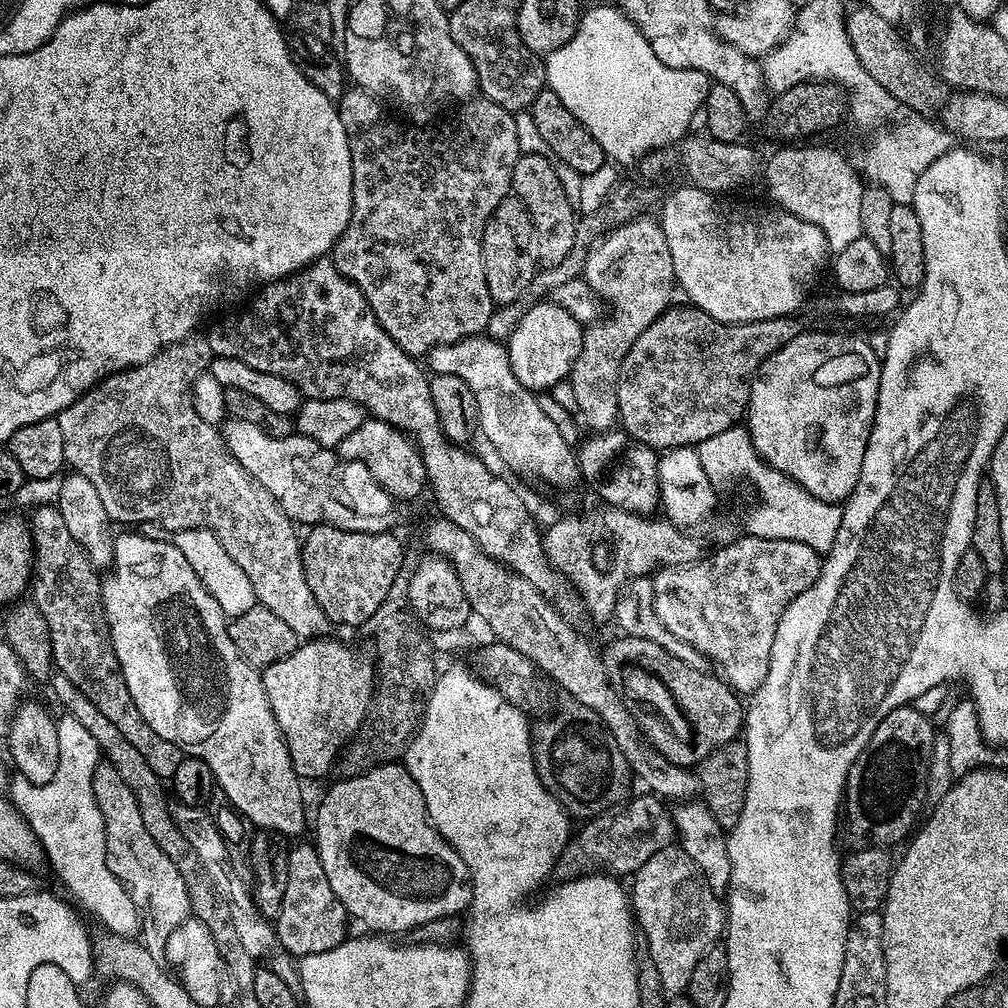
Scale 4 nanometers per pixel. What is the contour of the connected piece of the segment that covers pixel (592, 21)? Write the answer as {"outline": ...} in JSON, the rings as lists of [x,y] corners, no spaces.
{"outline":[[[619,7],[592,8],[580,17],[576,33],[558,50],[546,57],[546,84],[562,98],[562,106],[594,134],[605,157],[617,165],[639,162],[650,152],[667,149],[685,139],[692,119],[704,107],[710,81],[705,72],[697,68],[678,68],[664,64],[654,54],[650,42],[628,21]]]}

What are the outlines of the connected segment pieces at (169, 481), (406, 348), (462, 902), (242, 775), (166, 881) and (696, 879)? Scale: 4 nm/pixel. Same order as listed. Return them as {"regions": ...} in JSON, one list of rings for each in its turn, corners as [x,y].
{"regions":[[[[190,335],[185,340],[179,340],[178,343],[170,345],[169,348],[163,348],[158,354],[154,354],[154,358],[150,358],[138,366],[124,368],[120,372],[104,377],[89,392],[84,392],[70,406],[66,406],[66,410],[62,410],[60,415],[55,417],[58,426],[62,426],[62,439],[66,441],[66,461],[75,471],[80,472],[86,478],[90,478],[94,490],[98,490],[98,498],[102,498],[102,506],[106,506],[106,514],[117,525],[161,524],[162,527],[169,528],[169,533],[172,534],[182,530],[194,530],[195,528],[210,530],[218,538],[218,542],[222,542],[226,554],[230,554],[230,558],[234,558],[234,562],[238,562],[242,574],[246,574],[246,578],[250,578],[250,586],[254,586],[254,594],[258,604],[261,604],[266,610],[274,610],[274,614],[278,614],[278,618],[282,618],[282,622],[286,622],[286,626],[290,626],[290,630],[294,630],[294,634],[301,641],[307,642],[317,638],[331,637],[333,635],[332,631],[334,631],[333,622],[330,618],[326,618],[322,606],[318,606],[318,598],[314,598],[313,592],[310,591],[310,582],[306,582],[304,577],[304,567],[300,557],[302,544],[298,536],[296,540],[297,525],[285,514],[282,506],[278,506],[278,502],[268,493],[266,486],[262,486],[262,482],[258,482],[252,477],[244,469],[242,462],[238,462],[238,458],[234,458],[234,454],[230,454],[230,450],[224,444],[223,435],[213,425],[202,422],[202,418],[198,418],[198,414],[194,410],[192,405],[192,383],[203,372],[209,371],[213,358],[208,345],[208,336],[200,335]]],[[[355,86],[349,87],[338,101],[342,126],[348,135],[352,159],[352,213],[346,230],[340,235],[340,239],[336,241],[330,253],[330,259],[348,281],[356,284],[358,290],[362,290],[368,308],[376,316],[377,322],[386,330],[386,334],[390,334],[392,341],[406,355],[424,358],[439,344],[452,344],[456,340],[464,340],[467,336],[481,335],[490,322],[494,305],[490,298],[490,290],[486,286],[486,270],[482,258],[484,231],[490,214],[494,214],[494,206],[498,206],[498,202],[502,202],[502,198],[506,198],[512,192],[514,166],[522,155],[520,132],[516,129],[517,117],[513,113],[498,106],[498,102],[483,98],[469,98],[463,101],[453,111],[457,112],[445,124],[438,125],[433,132],[404,132],[403,126],[398,121],[384,116],[383,106],[385,107],[377,97]]],[[[386,763],[378,768],[370,769],[369,772],[360,776],[349,776],[336,780],[337,784],[324,796],[324,801],[320,804],[320,809],[316,812],[316,837],[314,843],[316,853],[322,858],[322,870],[326,870],[326,878],[330,878],[330,886],[334,886],[334,894],[342,902],[342,906],[347,910],[349,917],[353,921],[361,920],[365,924],[365,929],[376,934],[392,934],[388,932],[408,932],[428,924],[431,920],[441,920],[443,916],[456,916],[463,913],[471,902],[472,881],[468,874],[466,862],[449,846],[444,837],[436,831],[435,824],[428,819],[428,811],[424,805],[422,794],[414,782],[414,778],[408,773],[403,763]]],[[[124,530],[115,537],[114,554],[112,555],[111,571],[116,572],[109,580],[105,579],[102,584],[104,594],[104,613],[108,615],[108,629],[112,635],[112,645],[114,654],[120,663],[120,669],[124,675],[126,686],[130,690],[130,698],[134,698],[134,704],[142,714],[146,726],[150,726],[155,734],[161,735],[167,742],[172,742],[181,749],[184,754],[202,758],[212,771],[213,781],[218,785],[219,791],[226,794],[226,798],[233,808],[248,821],[249,825],[255,826],[260,830],[271,830],[281,837],[296,836],[304,828],[304,796],[300,793],[302,781],[297,776],[294,766],[290,762],[288,744],[284,741],[284,735],[280,733],[278,722],[270,710],[270,702],[266,698],[264,681],[261,673],[250,667],[246,661],[238,654],[234,642],[230,642],[228,633],[228,620],[224,611],[214,602],[214,598],[202,586],[198,574],[190,570],[190,562],[182,558],[182,550],[176,548],[175,543],[164,540],[155,540],[152,536],[139,536],[139,531]]],[[[101,762],[94,770],[92,778],[94,786],[94,798],[98,802],[98,810],[104,819],[104,841],[106,842],[106,866],[118,882],[130,894],[130,904],[133,904],[140,911],[140,927],[142,929],[142,943],[144,949],[151,956],[163,957],[166,938],[177,926],[182,926],[184,920],[190,916],[190,898],[186,894],[186,882],[182,882],[182,874],[174,867],[174,862],[162,854],[162,846],[150,838],[146,826],[142,823],[142,810],[138,810],[138,798],[134,790],[126,782],[126,778],[115,769],[109,762]]],[[[681,846],[658,850],[650,862],[646,862],[631,877],[630,908],[638,921],[638,928],[644,931],[644,940],[648,943],[647,959],[654,962],[658,978],[662,978],[662,990],[665,996],[682,996],[687,993],[690,974],[698,966],[698,958],[721,939],[726,928],[726,908],[721,897],[712,892],[711,886],[700,872],[700,866],[694,862]]]]}

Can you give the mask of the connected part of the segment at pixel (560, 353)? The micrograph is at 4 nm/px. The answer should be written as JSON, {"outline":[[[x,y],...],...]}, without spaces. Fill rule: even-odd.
{"outline":[[[552,300],[525,309],[513,334],[506,341],[514,376],[532,392],[551,390],[556,383],[571,375],[574,362],[581,352],[583,325]]]}

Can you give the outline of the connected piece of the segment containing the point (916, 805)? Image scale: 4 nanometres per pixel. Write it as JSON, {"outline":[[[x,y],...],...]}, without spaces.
{"outline":[[[915,706],[890,710],[890,714],[878,722],[878,730],[874,730],[870,742],[866,742],[862,754],[852,763],[846,785],[846,812],[848,808],[848,828],[860,839],[861,845],[892,846],[895,840],[913,831],[916,815],[920,807],[925,807],[928,795],[932,723]]]}

